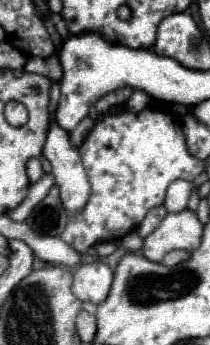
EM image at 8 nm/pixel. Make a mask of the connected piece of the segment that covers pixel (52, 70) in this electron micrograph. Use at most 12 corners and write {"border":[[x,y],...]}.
{"border":[[29,57],[23,71],[61,79],[59,59]]}

